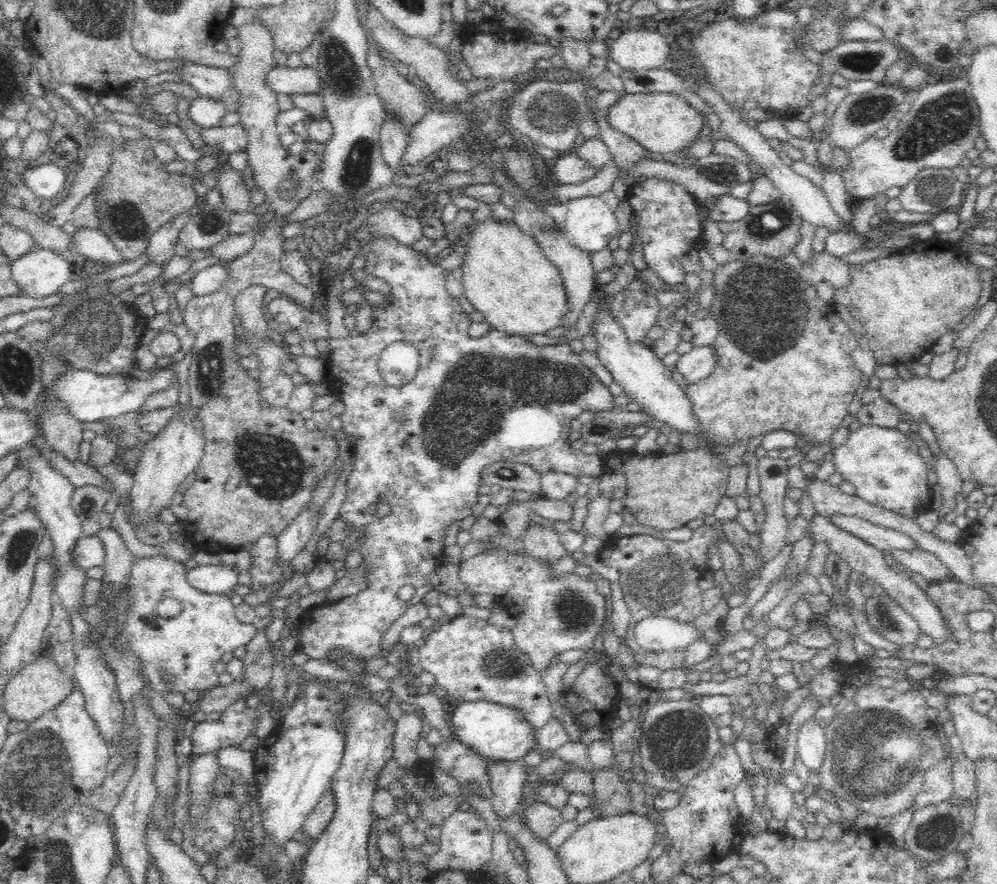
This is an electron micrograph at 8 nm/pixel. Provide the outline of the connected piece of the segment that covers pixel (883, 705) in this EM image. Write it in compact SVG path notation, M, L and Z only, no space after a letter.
M866 682L858 688L856 698L824 728L828 748L820 772L820 790L834 798L844 798L856 810L876 818L892 818L908 810L922 792L926 772L944 760L944 748L934 742L936 726L926 720L926 710L928 706L918 690L898 694L894 688L882 688L876 682Z

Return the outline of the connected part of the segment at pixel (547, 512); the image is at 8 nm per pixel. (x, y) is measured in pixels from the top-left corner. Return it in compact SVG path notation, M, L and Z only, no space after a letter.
M528 500L528 502L514 502L508 506L508 510L500 516L504 524L508 526L508 534L512 538L522 538L522 532L526 532L528 522L532 516L540 516L554 522L572 522L574 508L566 500Z

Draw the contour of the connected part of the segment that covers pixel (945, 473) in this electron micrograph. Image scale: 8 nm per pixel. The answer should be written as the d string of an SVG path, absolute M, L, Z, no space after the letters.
M940 450L940 456L936 458L936 474L938 474L938 484L940 484L940 492L942 492L942 500L944 500L944 506L938 510L940 516L950 516L950 512L954 508L958 508L958 502L956 502L956 496L962 494L962 484L964 480L960 478L954 462L942 454Z

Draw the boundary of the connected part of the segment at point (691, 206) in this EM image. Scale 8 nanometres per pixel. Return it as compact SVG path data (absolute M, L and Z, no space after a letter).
M656 176L648 182L628 188L626 200L632 206L634 216L640 218L642 252L644 252L644 262L648 264L648 268L652 268L654 274L662 278L664 284L668 286L684 284L686 270L682 268L682 260L702 238L702 224L698 218L698 206L700 206L698 200L682 184L674 180L656 178Z

